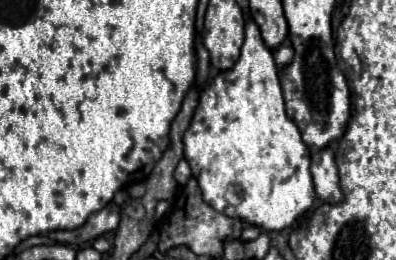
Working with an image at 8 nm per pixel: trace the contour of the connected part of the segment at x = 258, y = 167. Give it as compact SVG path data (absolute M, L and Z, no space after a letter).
M252 16L248 18L244 32L242 52L234 68L220 72L200 94L198 110L194 112L190 128L184 134L184 158L192 168L192 176L200 184L202 196L206 196L206 204L214 210L246 220L266 232L284 230L296 224L296 220L314 206L316 192L310 174L310 150L302 140L298 126L286 116L274 56L264 44Z

